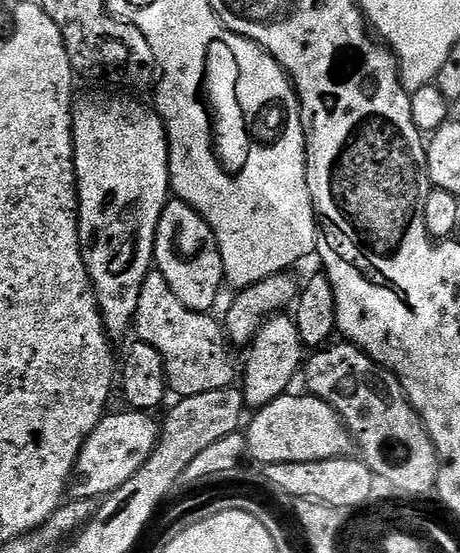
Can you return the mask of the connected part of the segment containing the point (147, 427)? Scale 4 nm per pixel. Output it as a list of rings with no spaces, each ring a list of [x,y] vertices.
[[[146,410],[125,411],[111,411],[103,415],[102,421],[95,426],[92,434],[88,434],[74,464],[76,479],[72,484],[73,499],[90,500],[94,496],[109,496],[111,492],[124,486],[124,482],[128,482],[128,478],[132,478],[132,474],[136,474],[136,470],[140,470],[140,466],[144,466],[144,462],[148,462],[148,458],[154,453],[160,435],[159,421],[154,421],[150,417],[153,415]]]

